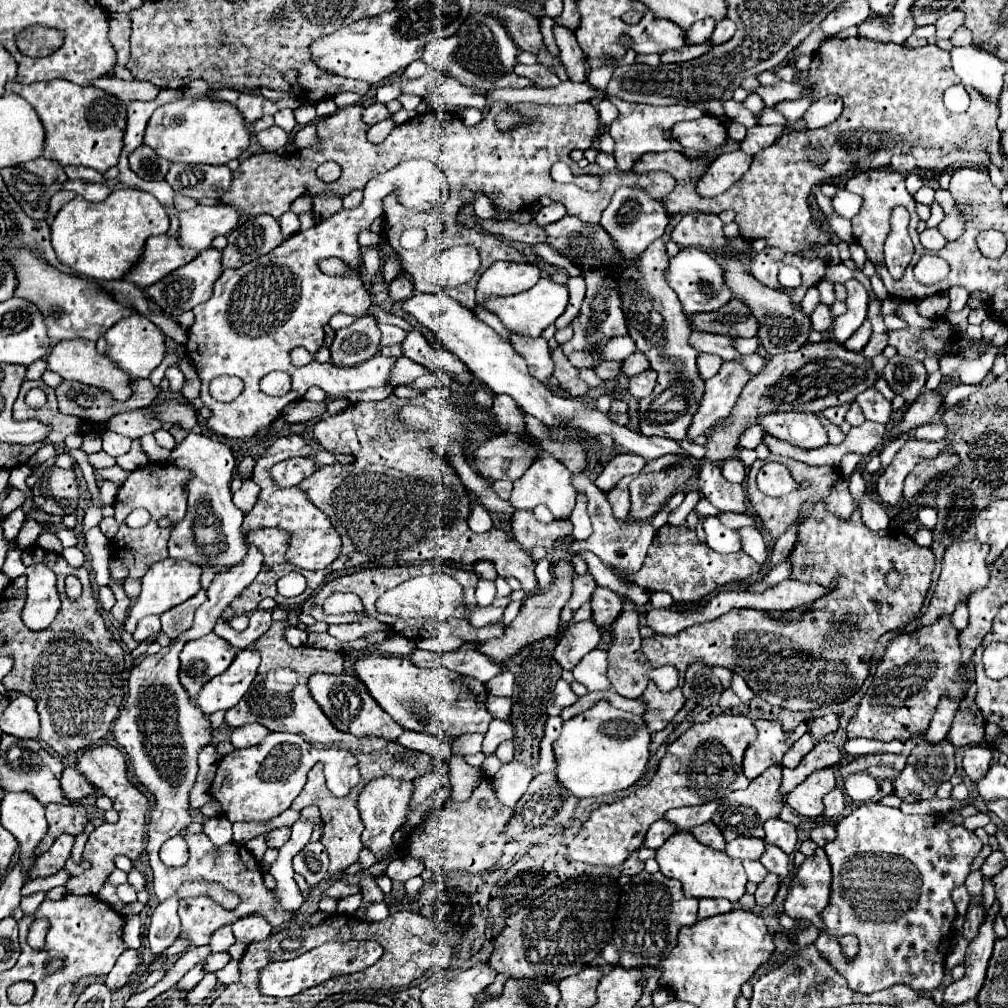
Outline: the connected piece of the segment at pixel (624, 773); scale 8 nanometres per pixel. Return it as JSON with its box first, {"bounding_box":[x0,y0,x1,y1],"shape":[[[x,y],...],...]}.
{"bounding_box":[552,701,650,797],"shape":[[[600,701],[592,709],[564,721],[562,735],[552,743],[556,757],[556,779],[572,795],[604,797],[634,785],[648,763],[650,733],[642,717],[620,711],[608,701]]]}

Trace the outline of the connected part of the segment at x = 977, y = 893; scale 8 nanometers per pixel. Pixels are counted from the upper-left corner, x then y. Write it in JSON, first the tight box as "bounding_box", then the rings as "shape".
{"bounding_box":[965,869,983,903],"shape":[[[980,869],[971,872],[967,876],[965,886],[967,887],[967,890],[969,891],[969,894],[971,896],[970,903],[972,903],[972,901],[981,900],[983,889],[983,876]]]}

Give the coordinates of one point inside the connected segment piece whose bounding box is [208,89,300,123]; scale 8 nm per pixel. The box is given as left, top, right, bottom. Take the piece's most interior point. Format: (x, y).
(252, 107)

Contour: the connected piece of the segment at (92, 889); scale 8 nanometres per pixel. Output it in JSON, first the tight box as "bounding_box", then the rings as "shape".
{"bounding_box":[66,745,148,895],"shape":[[[98,745],[90,751],[84,751],[76,763],[76,769],[88,777],[88,781],[92,781],[92,785],[98,787],[98,791],[106,797],[112,799],[114,809],[118,811],[120,819],[114,825],[100,825],[96,827],[90,837],[88,843],[84,847],[84,855],[82,859],[90,863],[90,867],[80,875],[80,877],[70,877],[66,883],[68,893],[72,895],[98,895],[100,887],[104,885],[104,881],[108,879],[108,875],[114,871],[114,859],[118,855],[126,855],[132,861],[138,861],[144,847],[146,847],[146,813],[148,813],[148,797],[130,783],[128,779],[128,763],[124,761],[124,753],[120,747],[112,747],[112,745]]]}

